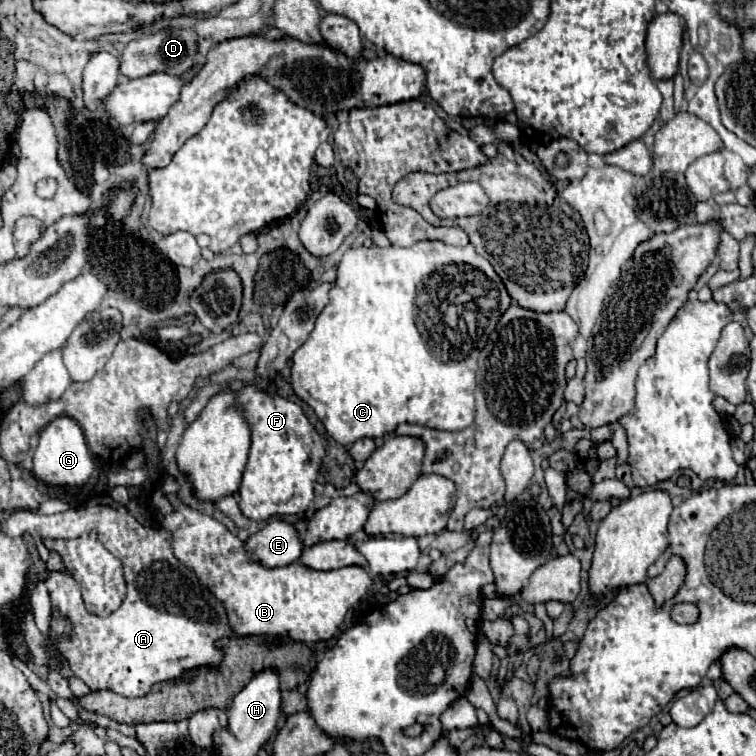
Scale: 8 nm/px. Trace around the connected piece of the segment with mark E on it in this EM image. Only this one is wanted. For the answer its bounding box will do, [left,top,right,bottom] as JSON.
[246,520,304,568]

